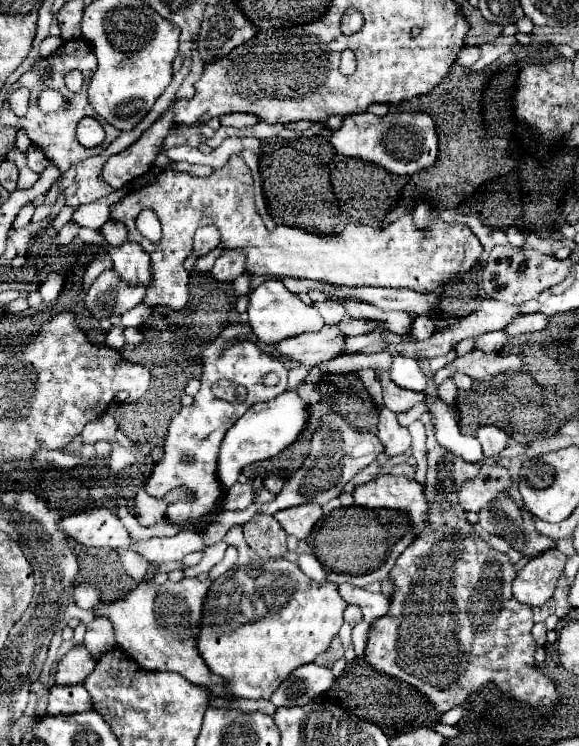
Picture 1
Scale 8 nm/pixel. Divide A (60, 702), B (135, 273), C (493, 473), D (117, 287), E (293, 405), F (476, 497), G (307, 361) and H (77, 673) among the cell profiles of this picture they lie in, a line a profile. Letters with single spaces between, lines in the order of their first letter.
A
B
C F
D
E
G
H

